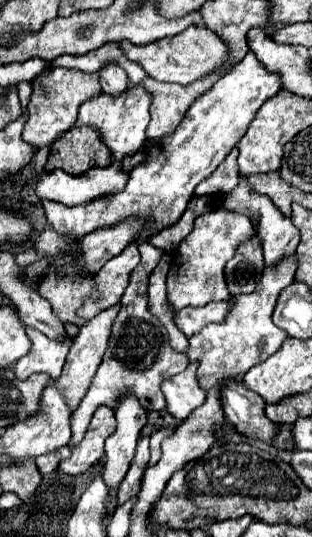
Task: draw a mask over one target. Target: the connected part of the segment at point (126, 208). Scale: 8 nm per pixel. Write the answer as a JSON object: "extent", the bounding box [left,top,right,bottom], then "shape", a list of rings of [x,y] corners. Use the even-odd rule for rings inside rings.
{"extent":[41,52,279,242],"shape":[[[253,52],[227,74],[223,74],[207,92],[203,92],[187,110],[187,116],[175,128],[173,134],[155,138],[157,146],[147,146],[145,160],[129,172],[129,180],[121,192],[95,198],[87,204],[65,206],[51,200],[41,200],[49,224],[57,232],[85,236],[95,228],[117,224],[129,216],[143,216],[151,224],[143,230],[137,242],[147,240],[151,234],[175,224],[187,210],[193,198],[195,186],[205,180],[231,152],[231,148],[243,138],[249,122],[265,100],[279,92],[279,76],[271,76],[255,58]]]}

